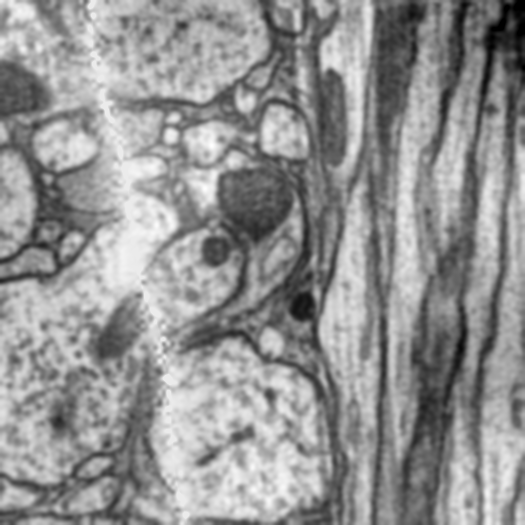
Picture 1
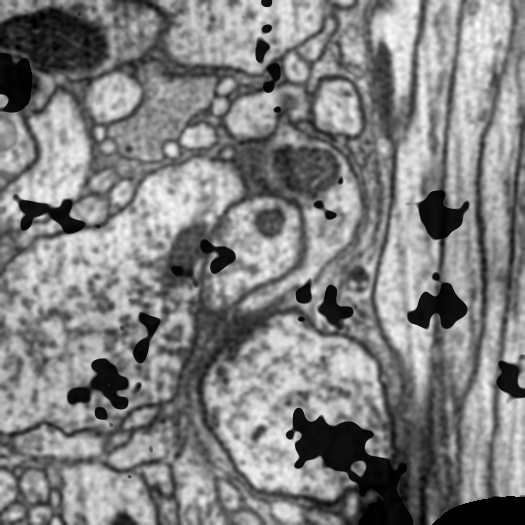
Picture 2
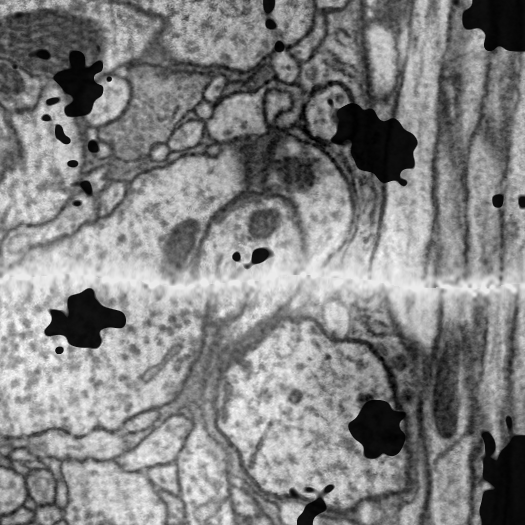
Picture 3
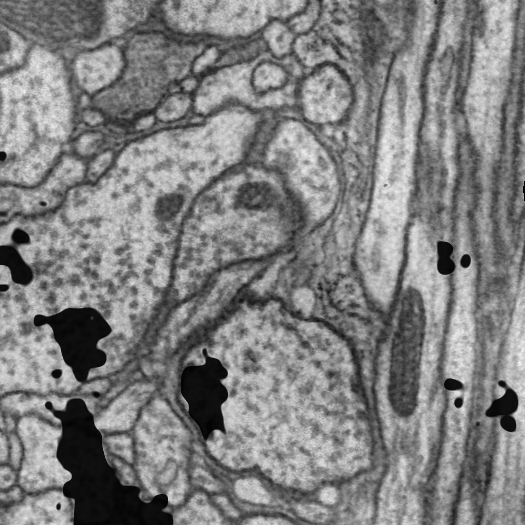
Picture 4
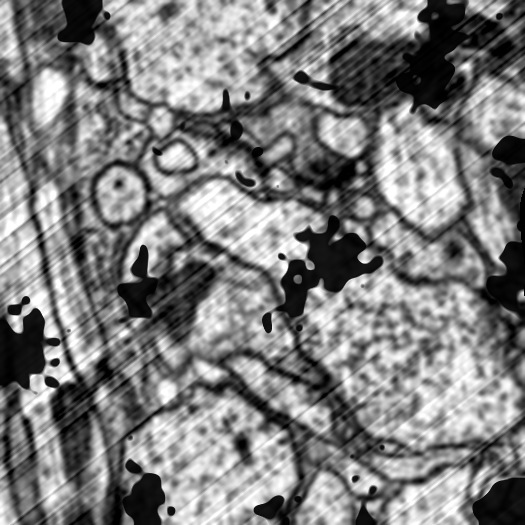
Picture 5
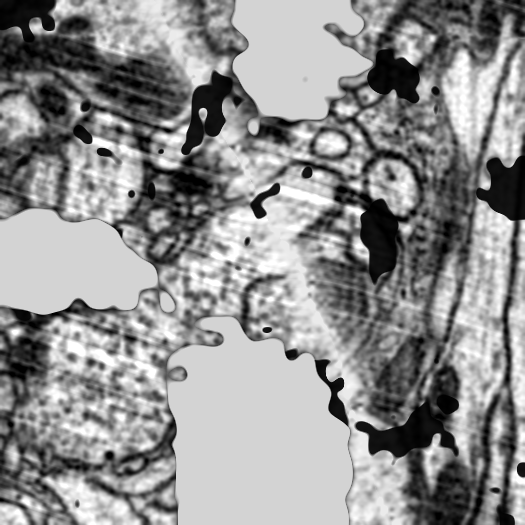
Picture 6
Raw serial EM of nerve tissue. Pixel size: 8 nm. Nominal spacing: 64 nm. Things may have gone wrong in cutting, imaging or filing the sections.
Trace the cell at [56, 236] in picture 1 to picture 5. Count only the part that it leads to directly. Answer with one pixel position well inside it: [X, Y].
[362, 208]

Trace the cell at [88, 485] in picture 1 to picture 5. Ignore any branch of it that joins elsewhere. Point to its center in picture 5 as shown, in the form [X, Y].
[364, 483]

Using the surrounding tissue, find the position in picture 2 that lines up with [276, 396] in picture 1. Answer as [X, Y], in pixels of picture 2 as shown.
[331, 365]

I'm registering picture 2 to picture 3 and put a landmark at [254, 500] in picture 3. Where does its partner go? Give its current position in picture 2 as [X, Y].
[245, 497]

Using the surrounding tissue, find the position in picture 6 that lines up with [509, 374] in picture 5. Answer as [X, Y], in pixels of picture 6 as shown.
[17, 397]

